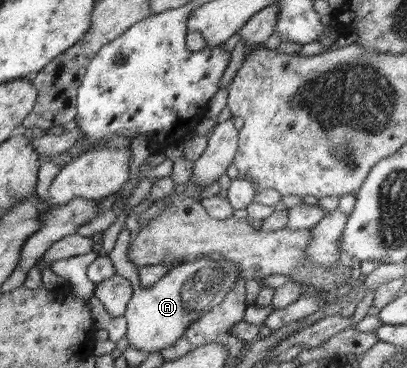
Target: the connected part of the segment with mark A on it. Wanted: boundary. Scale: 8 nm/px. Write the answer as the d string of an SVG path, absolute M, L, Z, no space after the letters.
M124 227L108 255L116 275L127 278L133 288L133 295L127 304L124 317L129 346L137 350L159 352L167 346L174 345L192 322L199 320L225 299L228 292L235 287L238 277L241 276L238 266L233 261L227 260L222 254L213 253L201 259L169 265L165 276L162 276L149 289L143 289L139 282L138 269L127 256L131 240L130 230Z

